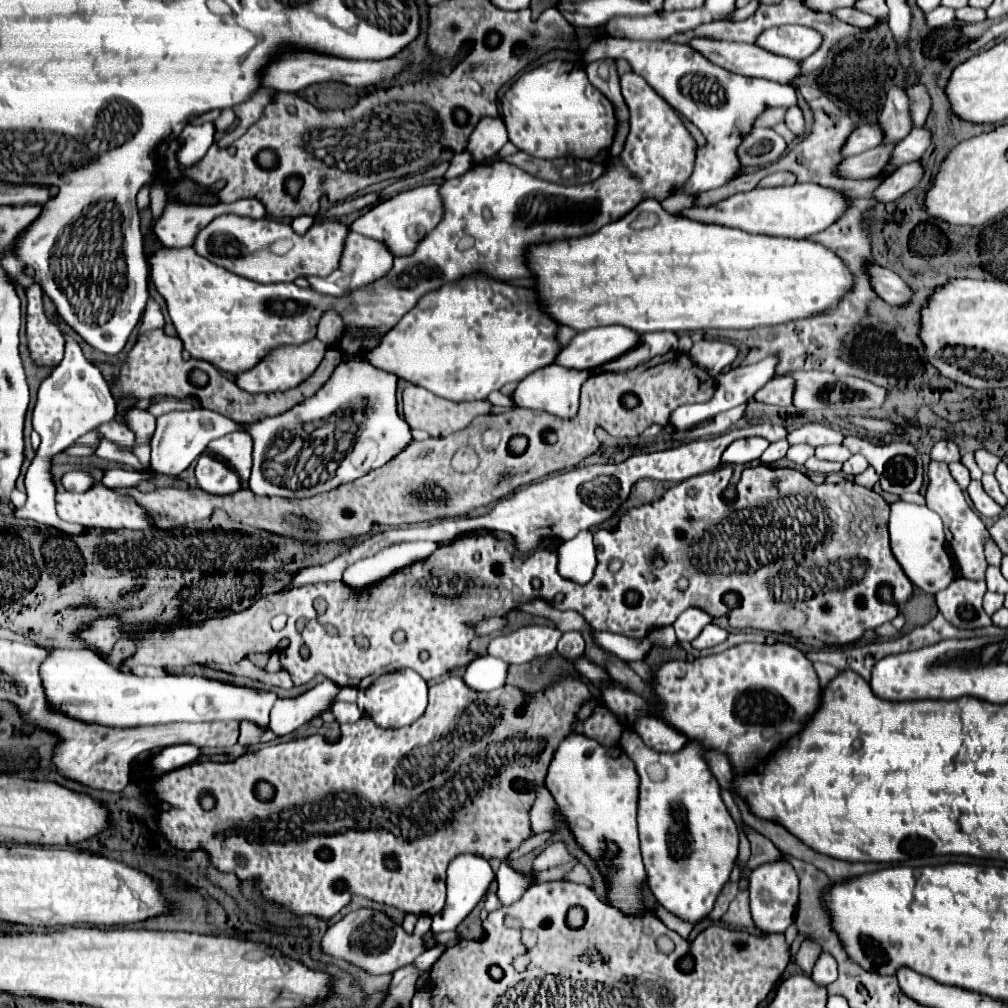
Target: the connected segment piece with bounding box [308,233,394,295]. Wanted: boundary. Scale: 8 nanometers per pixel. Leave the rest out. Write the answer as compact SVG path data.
M350 233L350 237L346 238L346 249L342 252L342 261L340 267L336 269L336 273L328 275L326 279L320 277L310 277L310 285L314 285L314 289L322 289L324 293L330 295L344 295L344 291L354 291L356 287L362 287L362 283L372 283L372 279L380 279L380 275L386 275L392 267L392 253L386 251L386 245L368 237L362 237L358 233Z

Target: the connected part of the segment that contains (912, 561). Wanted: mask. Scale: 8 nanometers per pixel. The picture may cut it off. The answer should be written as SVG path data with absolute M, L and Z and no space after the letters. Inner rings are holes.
M896 501L890 505L890 549L904 569L906 577L920 587L926 593L936 593L948 587L954 579L954 567L952 559L946 553L946 539L942 531L942 519L930 511L926 505L916 505L916 503L904 503Z

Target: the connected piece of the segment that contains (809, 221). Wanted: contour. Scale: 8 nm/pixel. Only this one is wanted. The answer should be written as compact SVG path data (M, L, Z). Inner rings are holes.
M796 183L790 187L772 187L772 189L758 187L752 191L736 193L716 205L708 207L696 205L692 209L686 209L682 211L682 215L692 221L734 227L756 235L806 239L818 231L824 231L824 227L830 227L840 217L840 211L844 211L844 195L814 183Z

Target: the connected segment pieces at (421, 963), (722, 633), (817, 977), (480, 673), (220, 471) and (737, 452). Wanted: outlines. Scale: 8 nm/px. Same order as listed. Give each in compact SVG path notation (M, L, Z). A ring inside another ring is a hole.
M436 943L436 945L428 947L422 955L416 957L416 961L414 961L412 965L418 969L418 977L424 977L424 975L428 973L428 969L430 969L430 967L434 965L434 961L444 953L444 949L446 949L444 943Z
M710 623L710 625L704 627L704 631L700 633L700 637L696 637L696 639L692 641L692 647L694 647L694 649L714 647L714 645L722 643L726 637L728 637L728 631L726 631L726 629L722 629L722 627L718 627L718 625L712 625L712 623Z
M818 957L816 965L814 965L814 971L812 971L812 981L816 985L822 985L822 987L828 987L832 981L836 981L838 977L838 971L836 971L836 961L832 957Z
M474 659L472 665L466 667L462 679L470 689L492 691L504 685L506 671L508 671L508 663L476 663Z
M200 455L196 465L196 479L198 485L212 495L230 495L240 489L238 475L212 455Z
M748 437L740 439L728 445L728 449L722 453L722 461L728 465L744 465L758 461L760 455L766 451L768 441L762 437Z

